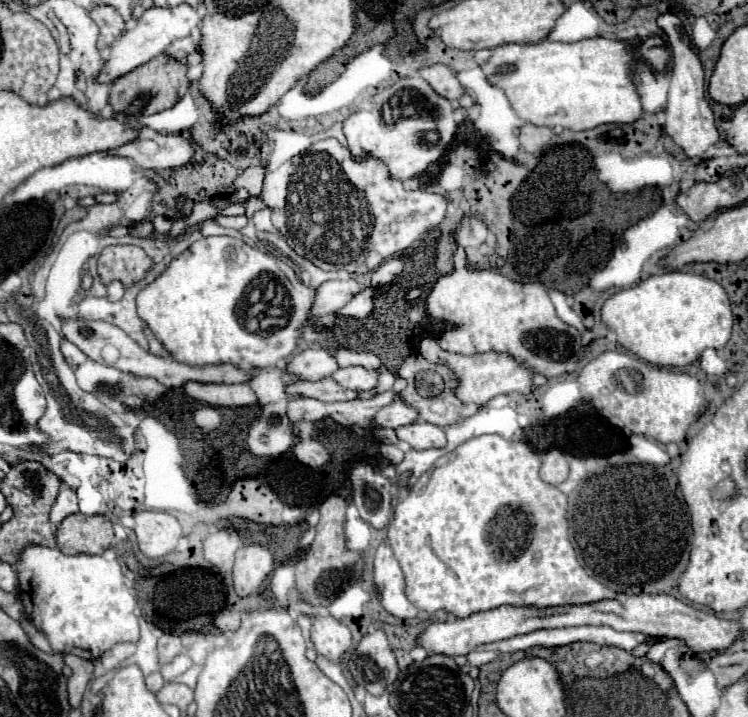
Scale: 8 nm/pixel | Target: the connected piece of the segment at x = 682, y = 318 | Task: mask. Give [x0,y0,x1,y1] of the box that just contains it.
[602,272,732,366]

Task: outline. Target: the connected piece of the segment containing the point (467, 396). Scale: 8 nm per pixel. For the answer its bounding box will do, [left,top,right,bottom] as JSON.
[418,338,534,406]

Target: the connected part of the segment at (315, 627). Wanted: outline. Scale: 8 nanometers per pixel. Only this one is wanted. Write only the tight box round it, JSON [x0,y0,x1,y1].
[310,614,352,662]

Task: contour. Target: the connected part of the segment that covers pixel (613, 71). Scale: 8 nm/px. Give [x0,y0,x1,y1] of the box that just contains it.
[482,34,668,130]

